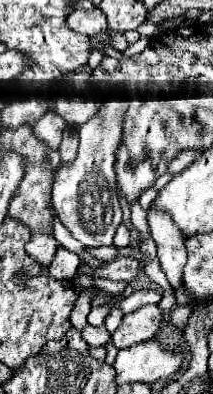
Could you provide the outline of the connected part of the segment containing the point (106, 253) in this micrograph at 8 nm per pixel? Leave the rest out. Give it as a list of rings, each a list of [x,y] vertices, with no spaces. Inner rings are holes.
[[[110,245],[110,247],[98,247],[98,249],[90,249],[90,253],[92,253],[94,257],[98,257],[98,259],[102,259],[102,261],[110,261],[110,259],[118,257],[118,249],[116,249],[114,245]]]

